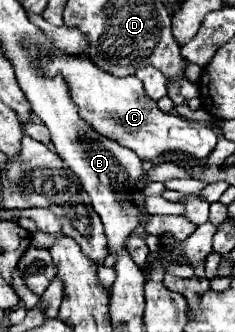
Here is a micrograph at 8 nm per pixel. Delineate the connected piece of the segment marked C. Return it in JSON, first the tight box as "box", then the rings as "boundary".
{"box":[40,52,218,160],"boundary":[[[58,52],[56,56],[48,56],[48,60],[40,64],[40,70],[44,72],[44,76],[64,76],[70,98],[78,106],[80,118],[86,124],[92,124],[92,128],[102,136],[134,150],[142,160],[154,160],[164,152],[184,152],[192,158],[204,160],[218,142],[218,136],[212,128],[186,120],[178,114],[166,114],[158,110],[156,102],[146,96],[136,76],[112,76],[96,68],[88,60],[88,56],[64,56],[62,52]]]}

